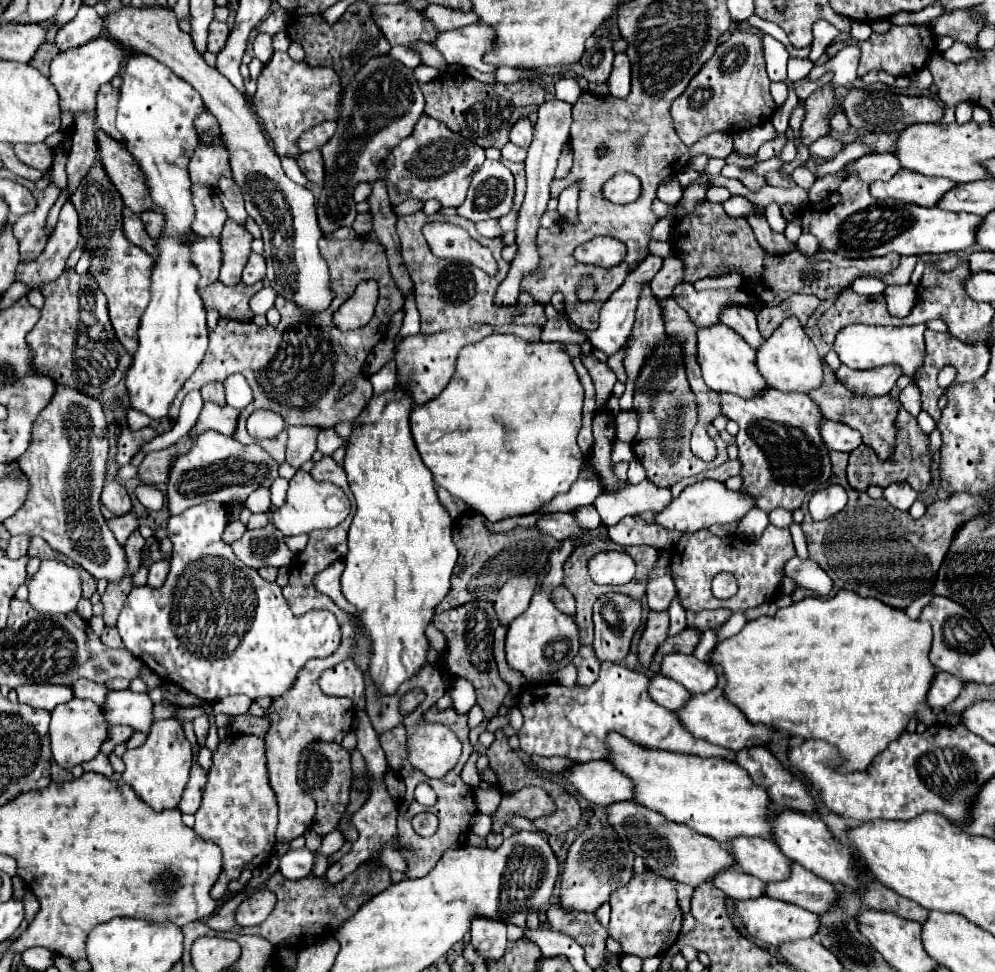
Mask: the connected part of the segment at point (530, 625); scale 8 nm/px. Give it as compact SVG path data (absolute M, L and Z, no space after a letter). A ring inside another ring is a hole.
M543 587L541 593L535 593L533 599L531 599L531 605L525 613L521 613L519 617L515 617L511 623L509 623L509 629L507 629L507 661L511 665L511 669L517 669L521 671L531 683L541 683L541 681L549 681L551 675L555 671L559 671L561 667L569 665L573 661L573 657L579 653L579 629L577 629L577 621L573 615L567 615L563 611L559 611L553 601L551 601L551 589L549 587Z

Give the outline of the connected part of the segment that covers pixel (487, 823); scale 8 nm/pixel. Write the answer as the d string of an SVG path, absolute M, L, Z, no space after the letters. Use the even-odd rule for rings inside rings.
M473 815L471 817L471 829L473 829L473 833L485 837L491 831L491 817L487 817L487 815Z

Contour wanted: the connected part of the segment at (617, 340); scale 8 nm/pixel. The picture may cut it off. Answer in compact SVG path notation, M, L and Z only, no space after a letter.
M649 255L643 263L637 265L635 271L631 271L627 275L625 283L617 291L613 291L613 295L605 301L605 305L601 305L599 327L595 331L581 331L581 333L587 335L591 345L595 345L597 349L601 349L607 355L613 355L627 343L627 337L629 337L633 323L635 323L635 309L637 309L637 301L639 301L639 295L641 295L641 287L643 287L643 283L653 279L653 273L657 273L657 269L661 269L661 261L663 259L657 257L657 255Z

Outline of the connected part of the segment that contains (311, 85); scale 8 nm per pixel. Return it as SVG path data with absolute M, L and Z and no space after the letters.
M275 51L271 61L265 63L257 85L259 87L253 97L253 107L263 119L263 125L271 135L279 157L297 159L301 155L297 139L311 127L337 117L341 79L337 73L333 73L333 69L309 67L305 61L293 61L285 51Z

